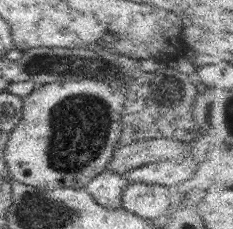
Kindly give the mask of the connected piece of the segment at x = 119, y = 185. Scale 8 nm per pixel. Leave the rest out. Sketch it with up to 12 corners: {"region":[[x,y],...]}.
{"region":[[102,171],[86,187],[98,204],[121,206],[127,175]]}

